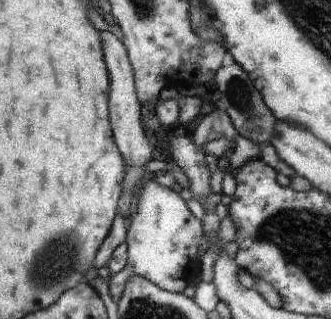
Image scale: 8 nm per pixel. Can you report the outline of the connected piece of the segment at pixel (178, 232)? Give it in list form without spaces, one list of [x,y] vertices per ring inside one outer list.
[[[151,177],[143,187],[138,201],[135,215],[127,224],[126,243],[128,245],[127,264],[121,271],[109,278],[110,294],[115,303],[125,293],[126,283],[135,276],[147,278],[150,282],[158,284],[165,291],[175,293],[183,292],[185,287],[191,286],[201,274],[200,249],[201,239],[204,236],[202,222],[191,213],[185,200],[171,188],[163,187]]]

